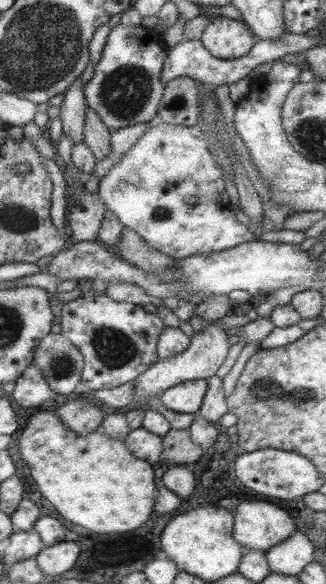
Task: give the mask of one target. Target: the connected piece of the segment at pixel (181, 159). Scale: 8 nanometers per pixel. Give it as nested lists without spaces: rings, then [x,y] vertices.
[[[157,120],[102,176],[96,194],[123,227],[138,234],[150,247],[174,259],[224,252],[236,244],[251,242],[249,228],[234,219],[221,170],[206,147],[207,141],[198,124],[186,127]]]

